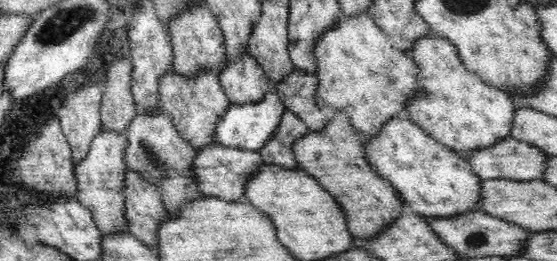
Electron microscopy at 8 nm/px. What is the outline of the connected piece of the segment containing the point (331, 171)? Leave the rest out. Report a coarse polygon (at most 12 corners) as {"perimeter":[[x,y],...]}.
{"perimeter":[[343,111],[292,146],[363,239],[408,207]]}

